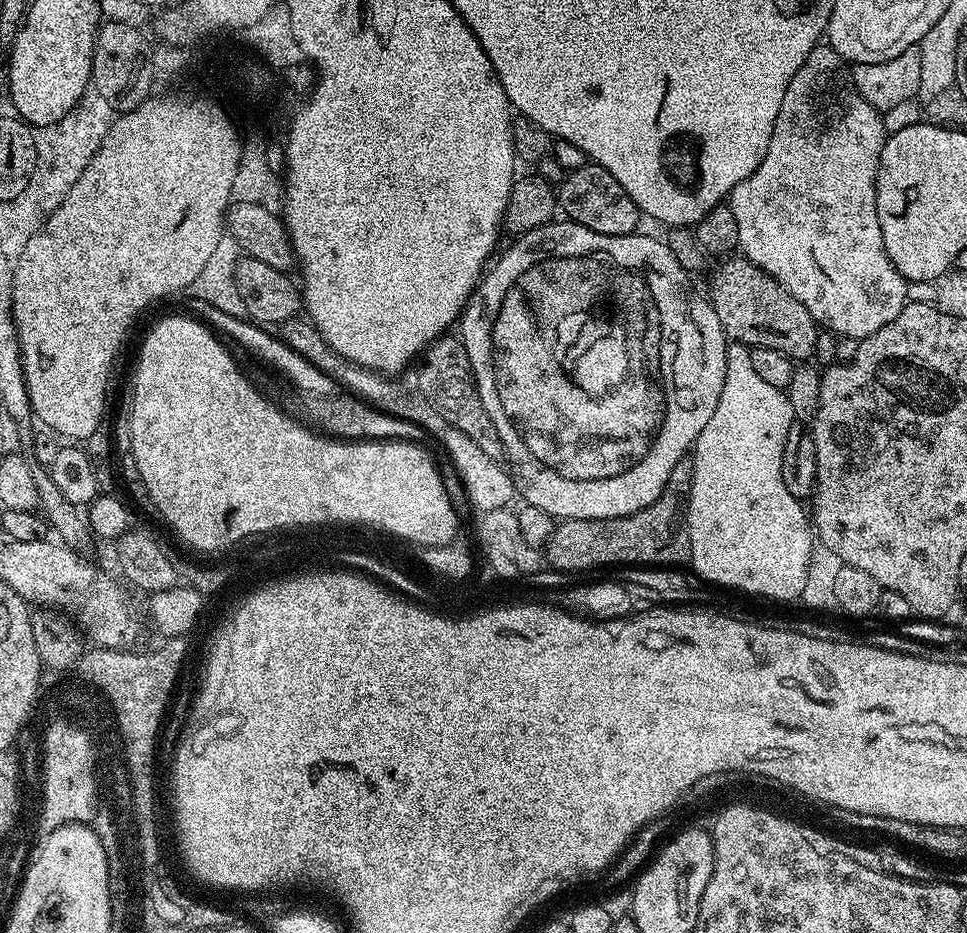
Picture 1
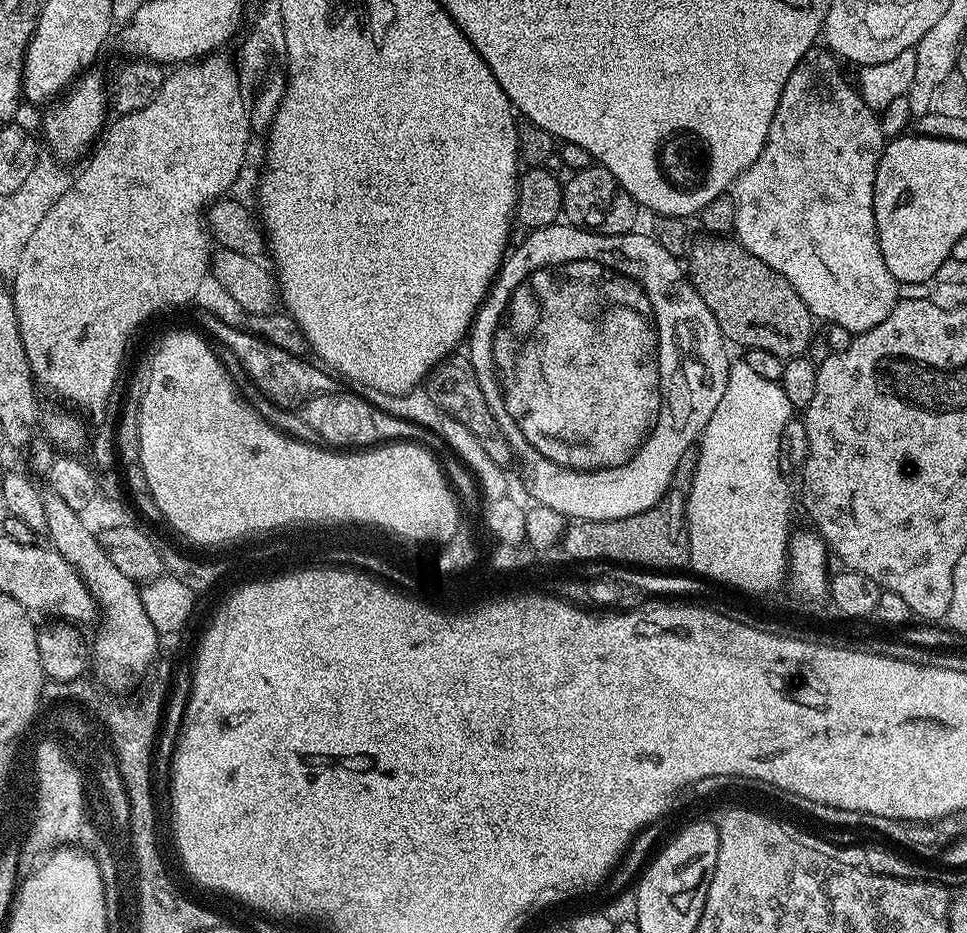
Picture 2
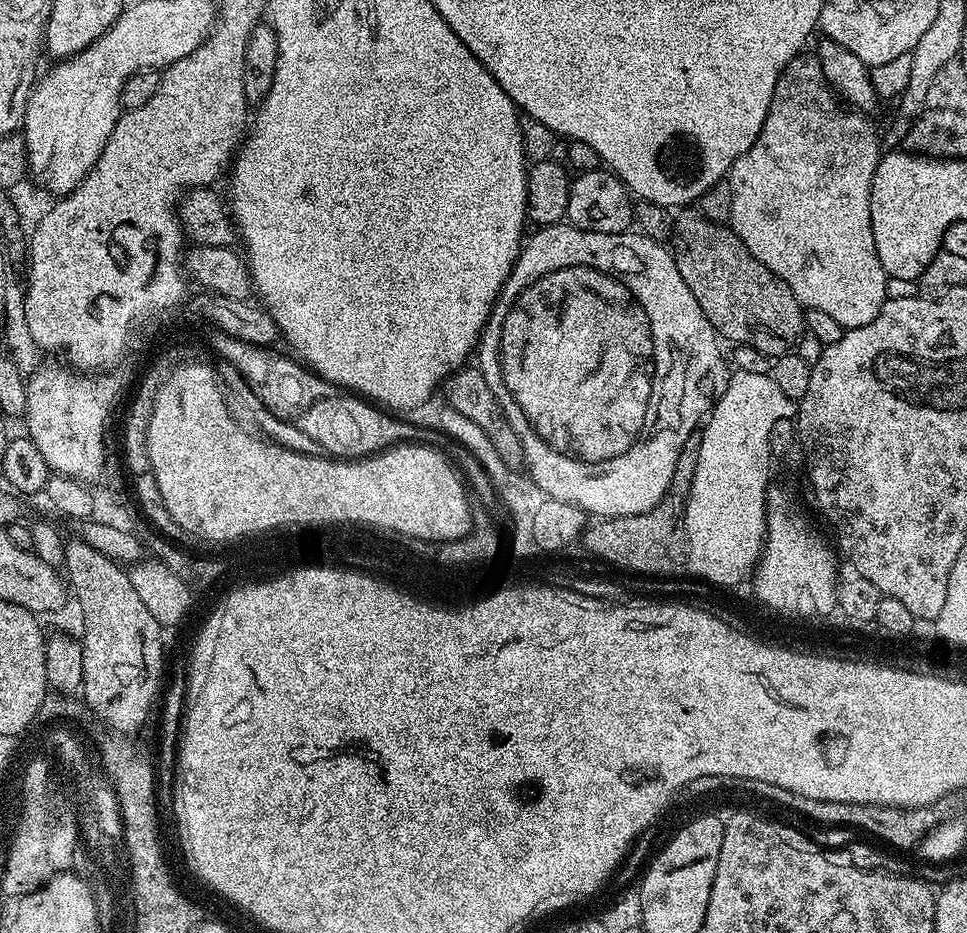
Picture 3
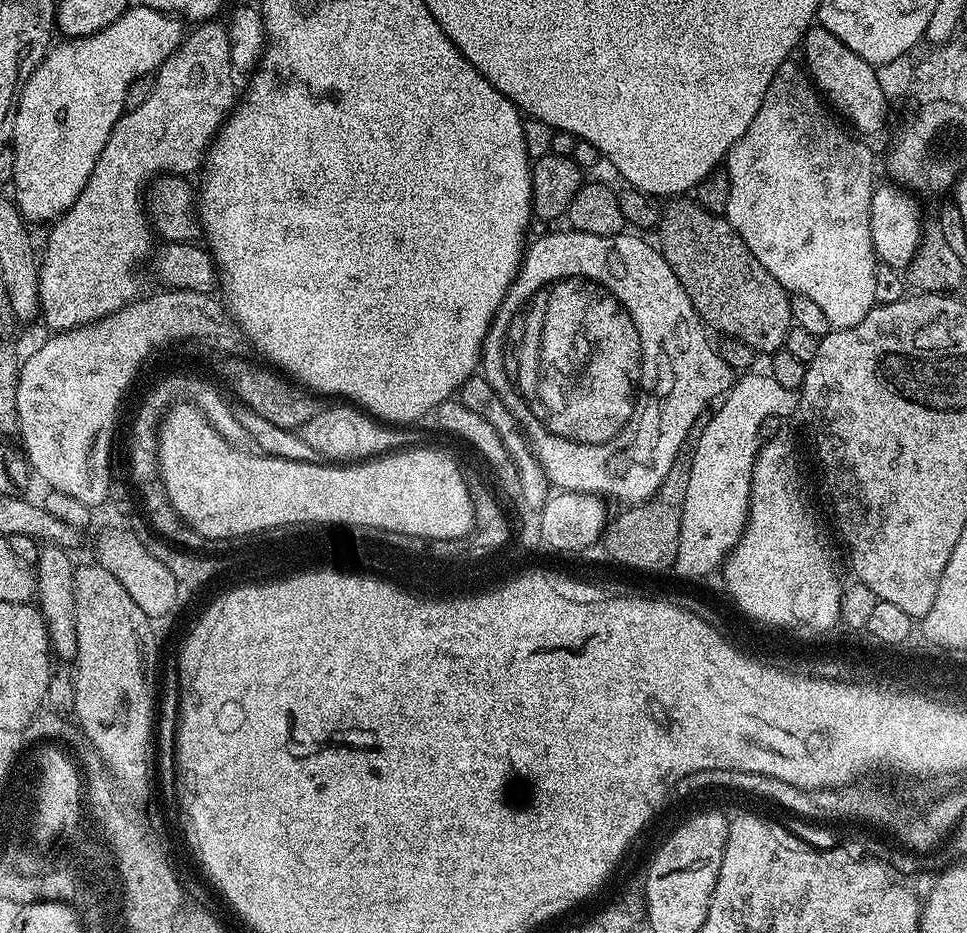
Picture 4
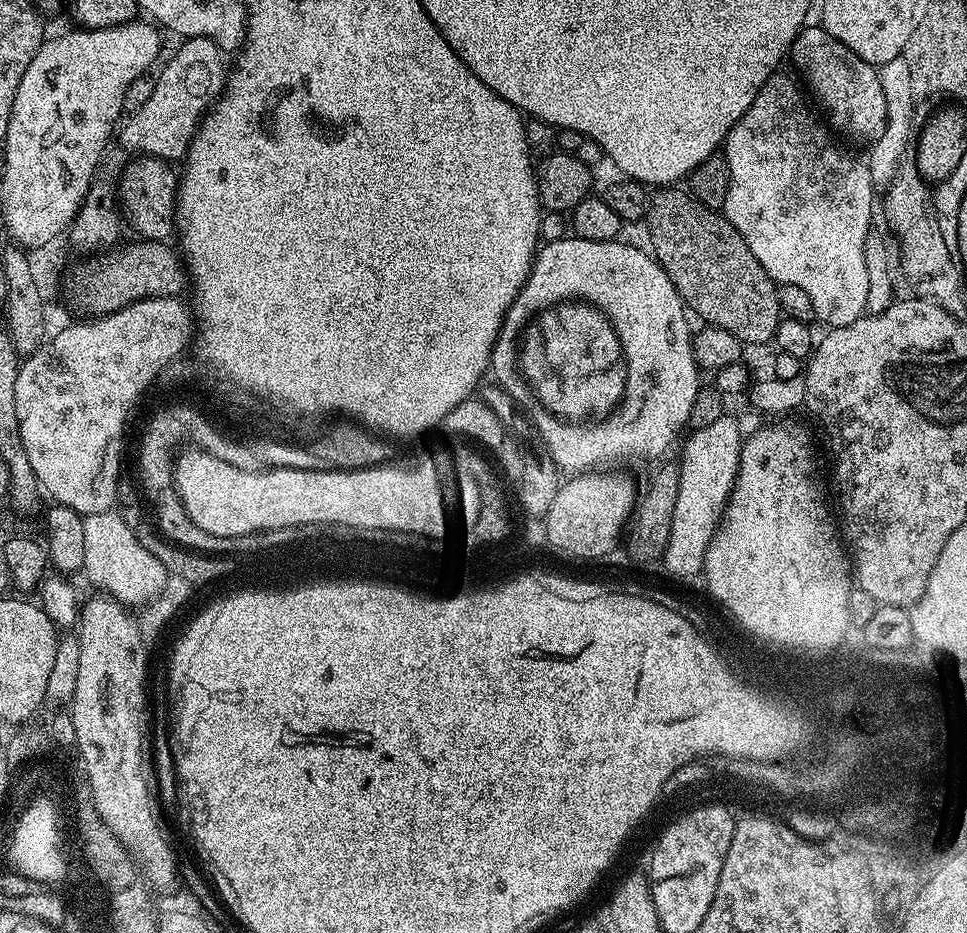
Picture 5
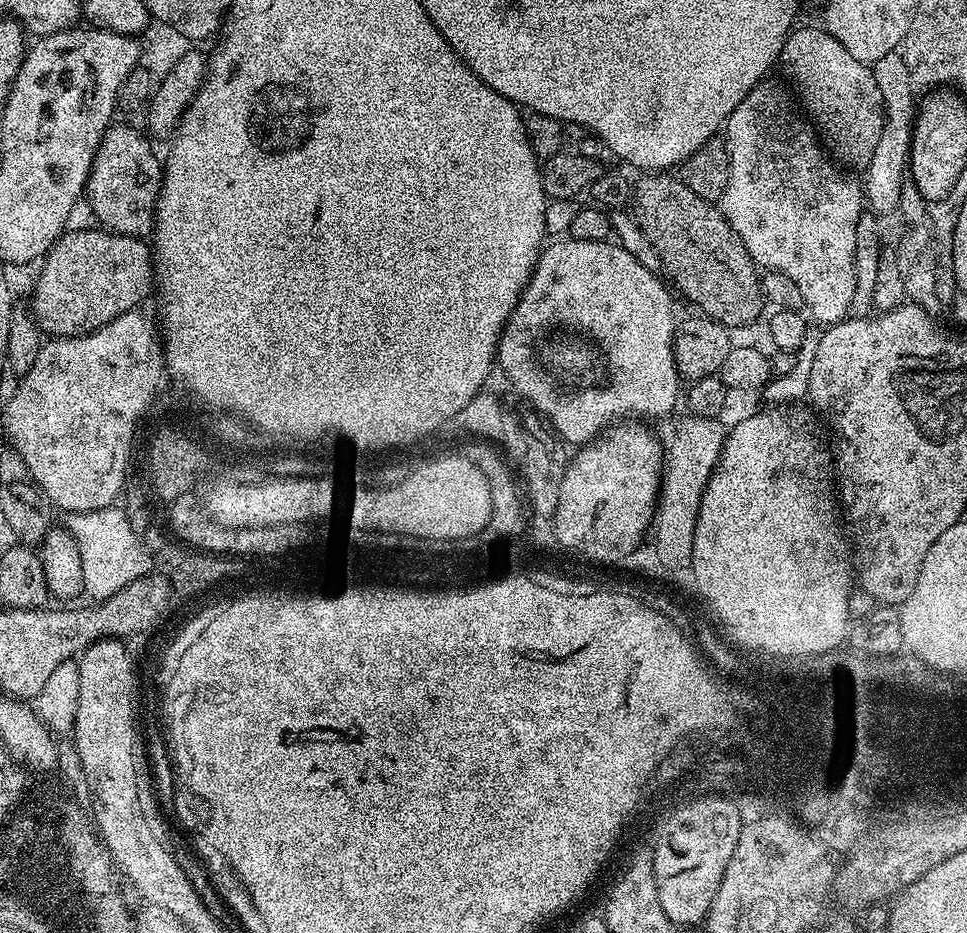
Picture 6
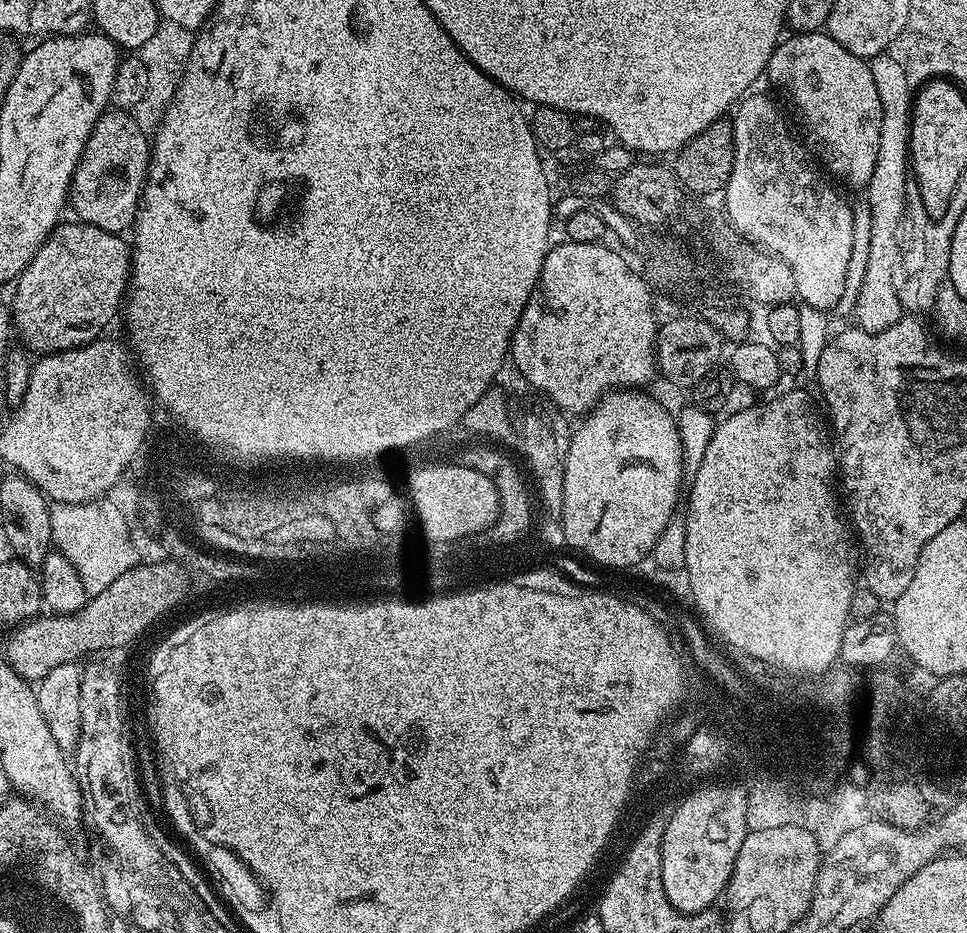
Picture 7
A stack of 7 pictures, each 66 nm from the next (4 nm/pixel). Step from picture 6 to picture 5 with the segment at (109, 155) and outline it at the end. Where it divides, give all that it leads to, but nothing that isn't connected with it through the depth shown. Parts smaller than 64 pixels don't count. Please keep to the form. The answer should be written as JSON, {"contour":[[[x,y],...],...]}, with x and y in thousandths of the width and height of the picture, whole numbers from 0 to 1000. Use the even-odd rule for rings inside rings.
{"contour":[[[142,166],[128,180],[128,185],[124,189],[124,202],[122,197],[122,222],[127,235],[137,239],[137,244],[142,250],[142,254],[150,257],[175,256],[174,252],[179,252],[180,237],[182,234],[182,203],[184,200],[184,184],[175,173],[165,171],[161,167]]]}

